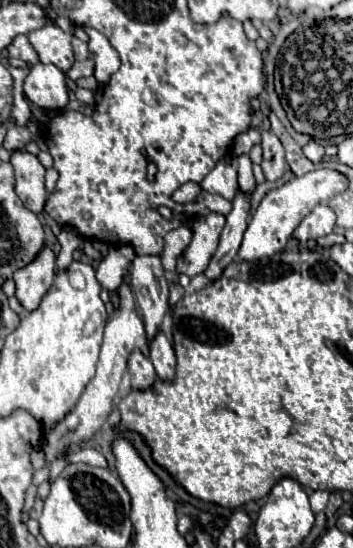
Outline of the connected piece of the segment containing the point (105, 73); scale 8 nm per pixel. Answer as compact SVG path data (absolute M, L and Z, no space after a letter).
M84 27L90 41L88 41L88 47L90 47L90 53L94 57L94 63L96 63L96 69L94 69L94 77L98 79L98 85L104 87L110 79L112 73L116 73L116 69L120 67L120 57L116 53L116 49L110 45L110 41L96 29L90 29L90 27Z

